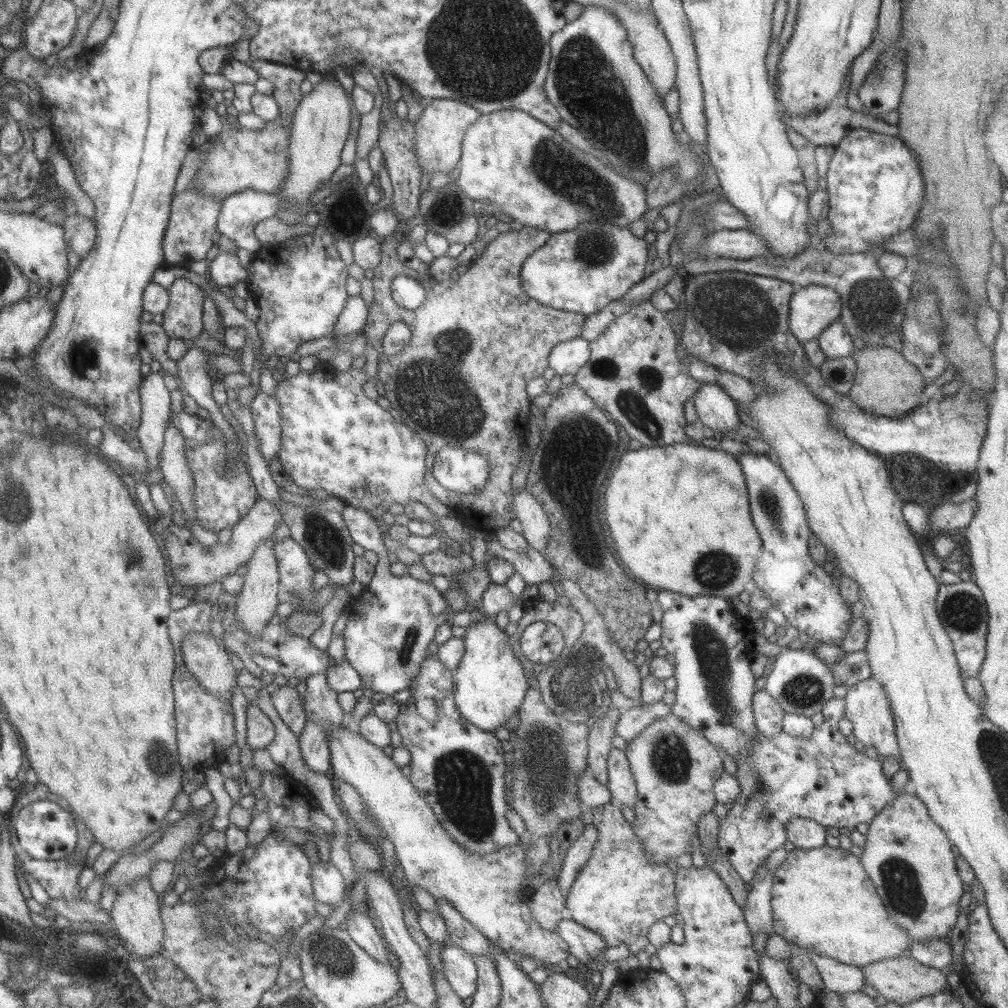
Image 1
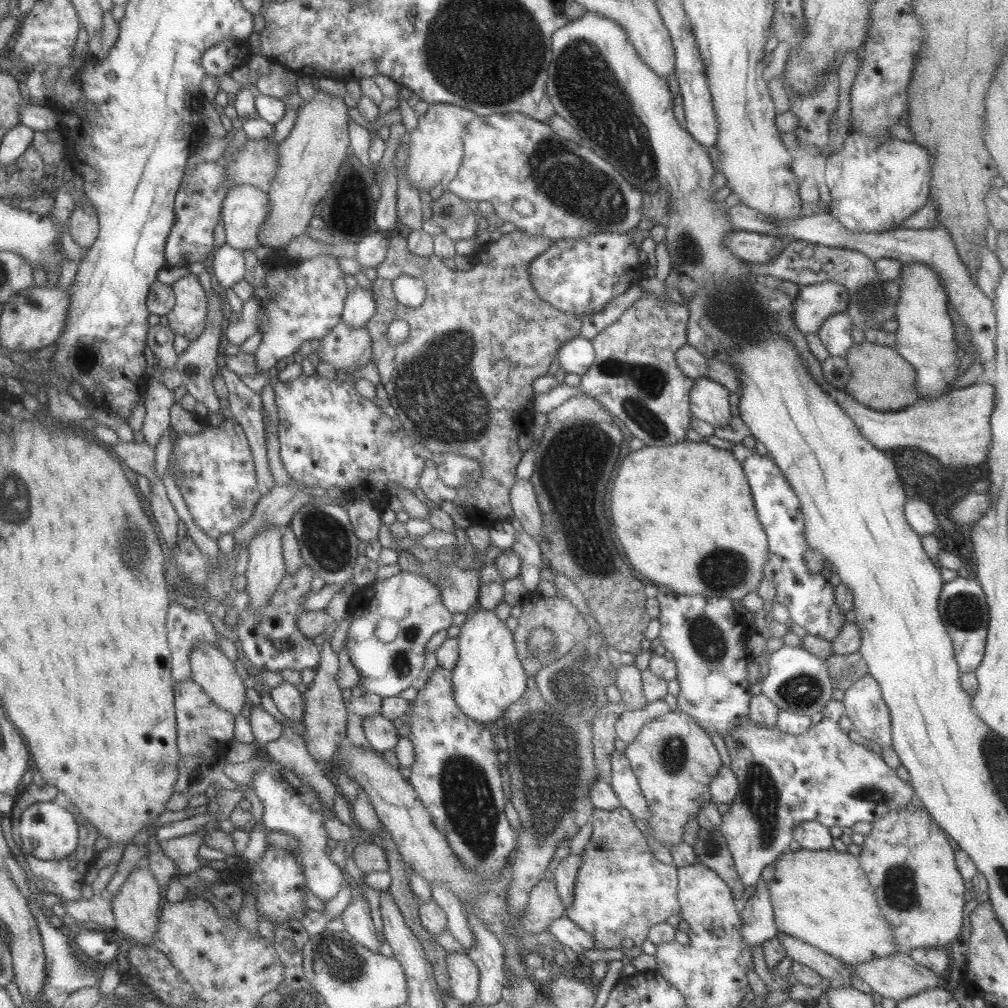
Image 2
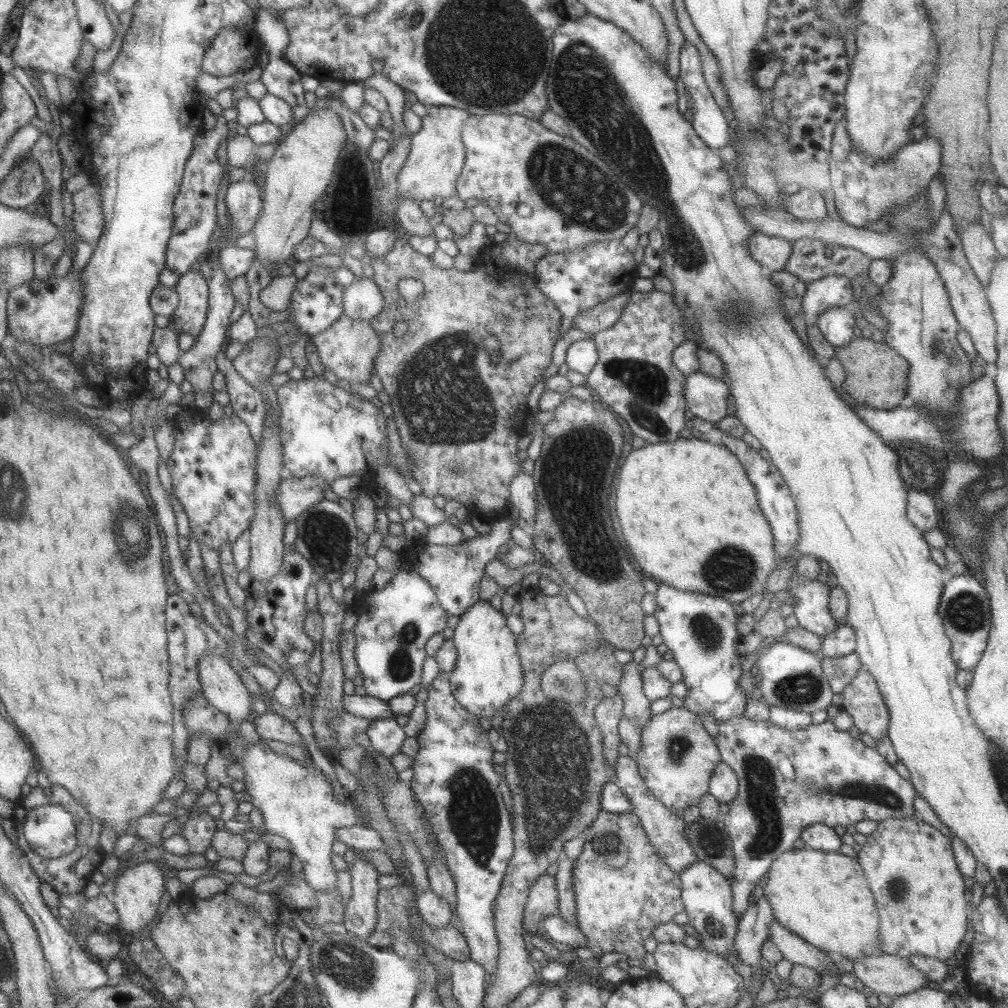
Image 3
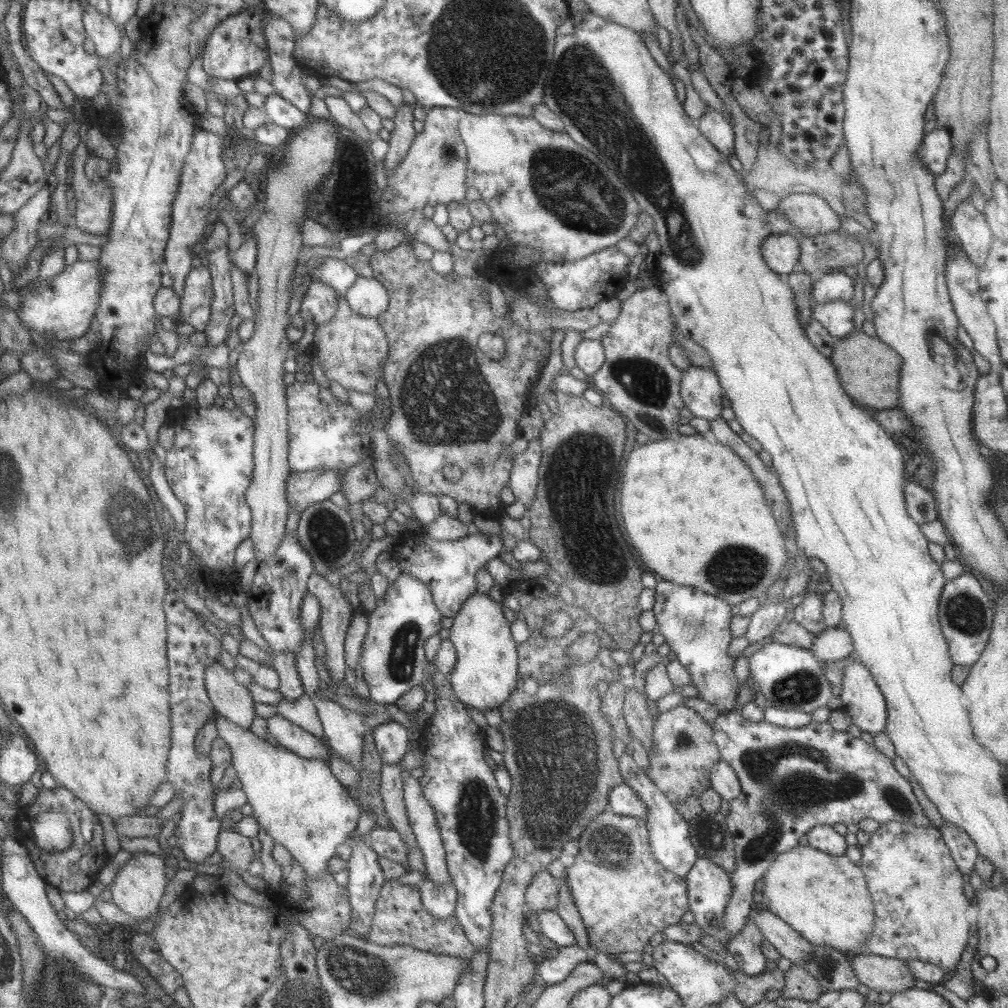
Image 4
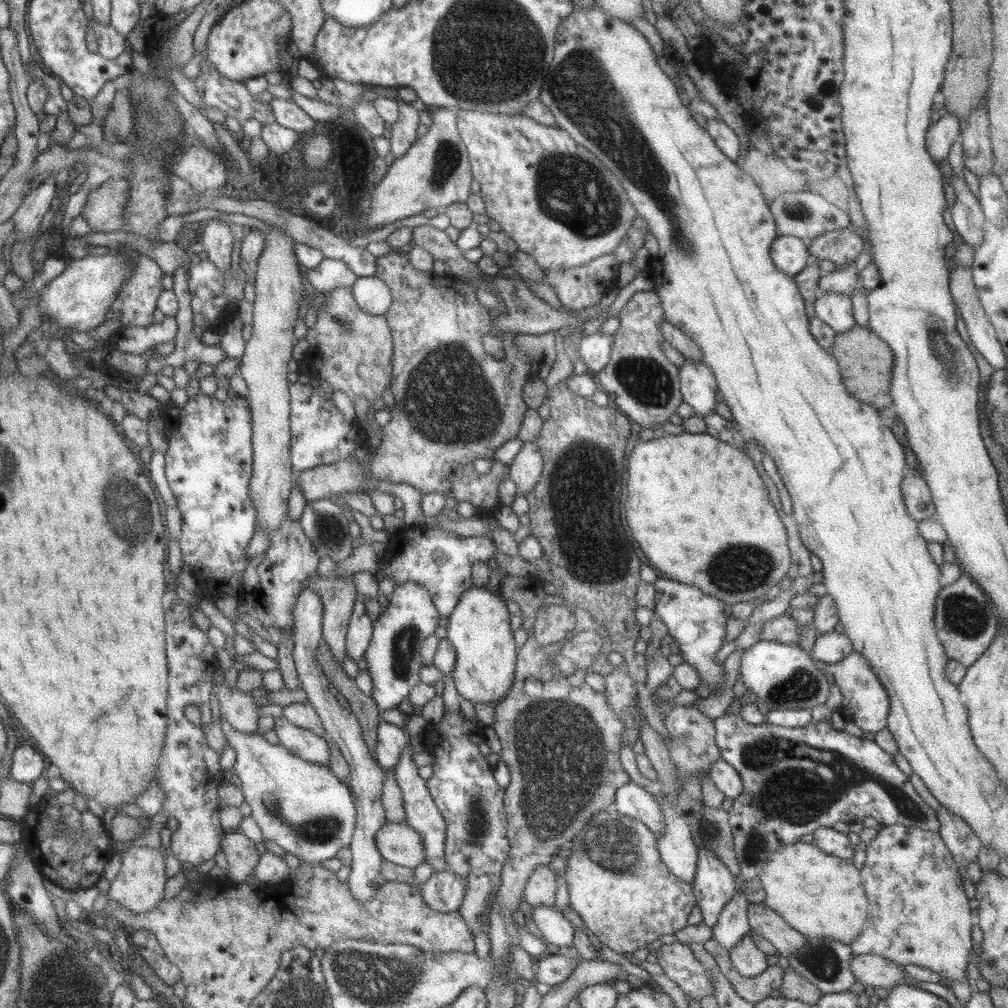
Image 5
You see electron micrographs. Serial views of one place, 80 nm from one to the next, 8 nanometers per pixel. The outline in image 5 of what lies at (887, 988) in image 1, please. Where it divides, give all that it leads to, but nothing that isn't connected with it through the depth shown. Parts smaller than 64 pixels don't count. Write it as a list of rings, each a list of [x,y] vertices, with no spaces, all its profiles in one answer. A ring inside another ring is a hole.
[[[874,954],[853,955],[850,960],[850,969],[856,980],[865,986],[889,989],[893,988],[896,984],[908,982],[903,964]]]

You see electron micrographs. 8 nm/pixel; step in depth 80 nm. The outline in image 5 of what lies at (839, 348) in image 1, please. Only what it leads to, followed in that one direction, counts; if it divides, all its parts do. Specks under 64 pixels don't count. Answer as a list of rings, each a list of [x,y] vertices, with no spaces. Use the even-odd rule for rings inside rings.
[[[821,292],[814,302],[814,316],[836,333],[847,332],[855,324],[851,313],[851,299],[847,294]]]

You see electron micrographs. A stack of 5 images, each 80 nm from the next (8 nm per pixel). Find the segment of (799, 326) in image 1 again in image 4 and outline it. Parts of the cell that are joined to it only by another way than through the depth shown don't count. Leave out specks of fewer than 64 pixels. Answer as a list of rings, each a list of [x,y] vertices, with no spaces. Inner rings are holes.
[[[840,271],[823,273],[819,279],[814,279],[810,290],[810,298],[815,304],[825,304],[832,300],[849,302],[853,298],[853,281],[851,277]]]

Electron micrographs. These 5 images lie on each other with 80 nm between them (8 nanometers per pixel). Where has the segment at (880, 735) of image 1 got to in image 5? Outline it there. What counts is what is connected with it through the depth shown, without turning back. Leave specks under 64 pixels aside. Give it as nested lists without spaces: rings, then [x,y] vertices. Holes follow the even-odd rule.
[[[852,651],[839,662],[820,667],[824,672],[828,672],[834,677],[834,684],[843,696],[839,713],[846,721],[852,720],[862,732],[871,732],[873,734],[879,732],[882,728],[886,728],[889,698],[887,698],[885,689],[881,687],[881,683],[877,681],[877,677],[873,675],[870,666],[867,666],[862,656]]]

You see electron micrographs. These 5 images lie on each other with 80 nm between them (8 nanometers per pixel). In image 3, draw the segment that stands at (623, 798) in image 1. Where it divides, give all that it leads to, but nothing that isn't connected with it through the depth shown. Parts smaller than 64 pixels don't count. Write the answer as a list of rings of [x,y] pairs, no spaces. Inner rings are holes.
[[[617,755],[613,758],[612,769],[614,770],[615,784],[626,794],[632,813],[637,815],[639,823],[657,856],[677,874],[697,861],[698,858],[695,856],[689,841],[682,837],[685,822],[681,817],[671,814],[664,804],[661,804],[650,794],[650,790],[646,788],[640,777],[634,759],[628,755]]]

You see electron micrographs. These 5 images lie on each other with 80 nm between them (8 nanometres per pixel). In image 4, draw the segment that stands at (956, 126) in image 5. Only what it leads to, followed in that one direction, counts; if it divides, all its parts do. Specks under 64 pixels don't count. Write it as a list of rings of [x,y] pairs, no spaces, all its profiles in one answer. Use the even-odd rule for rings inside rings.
[[[937,127],[923,136],[923,142],[916,150],[916,158],[929,174],[937,177],[945,170],[949,158],[951,136],[943,127]]]

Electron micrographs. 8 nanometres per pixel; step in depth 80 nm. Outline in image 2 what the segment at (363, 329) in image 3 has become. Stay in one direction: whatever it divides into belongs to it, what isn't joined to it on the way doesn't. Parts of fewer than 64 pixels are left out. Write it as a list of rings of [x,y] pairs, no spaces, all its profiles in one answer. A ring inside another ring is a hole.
[[[339,321],[320,340],[316,353],[320,360],[331,364],[337,372],[341,369],[345,375],[354,375],[356,371],[346,371],[349,366],[358,364],[359,370],[371,361],[371,339],[364,326],[351,328]]]

